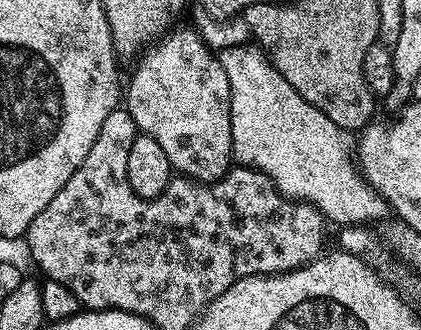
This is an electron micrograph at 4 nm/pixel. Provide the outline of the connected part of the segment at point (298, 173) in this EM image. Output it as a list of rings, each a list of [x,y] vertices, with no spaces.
[[[247,42],[237,47],[218,51],[222,69],[226,69],[226,81],[230,81],[230,133],[232,134],[232,158],[241,167],[261,171],[288,199],[312,203],[324,214],[324,218],[336,225],[372,225],[383,211],[389,210],[388,200],[364,181],[354,158],[353,132],[342,129],[322,113],[314,109],[274,69],[264,50]]]

